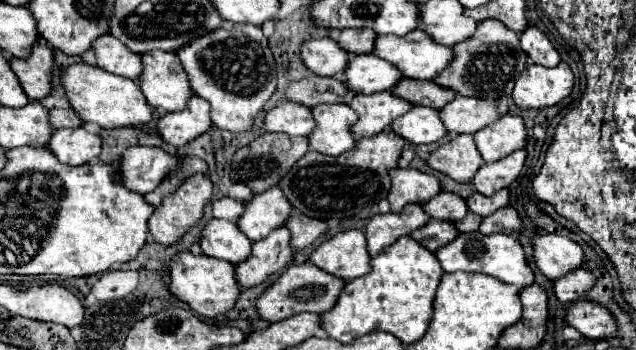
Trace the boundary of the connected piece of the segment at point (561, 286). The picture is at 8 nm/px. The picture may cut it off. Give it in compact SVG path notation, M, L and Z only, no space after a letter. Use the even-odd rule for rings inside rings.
M575 268L567 276L561 276L553 282L553 292L559 302L575 302L595 284L595 276L585 268Z

